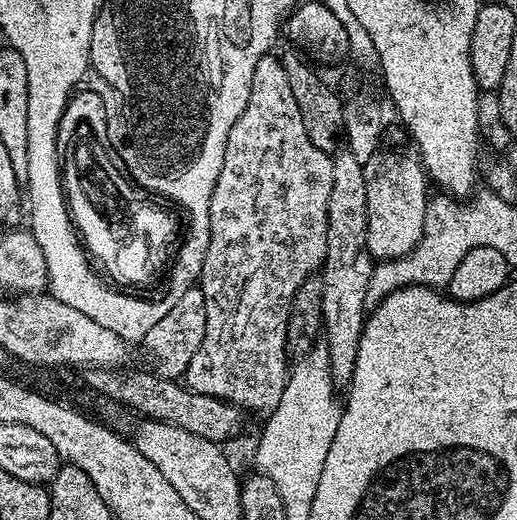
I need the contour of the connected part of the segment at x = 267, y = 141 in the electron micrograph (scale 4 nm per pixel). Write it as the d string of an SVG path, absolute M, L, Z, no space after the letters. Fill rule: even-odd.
M269 53L257 61L257 69L253 69L253 85L249 89L249 103L245 113L235 117L233 129L229 129L229 137L225 145L225 153L221 173L217 177L217 185L213 189L213 197L209 201L209 253L205 253L203 278L201 286L205 297L205 337L201 341L201 349L193 353L193 361L189 361L185 376L186 386L201 395L211 395L215 399L226 399L240 409L252 407L255 411L270 413L281 401L281 393L287 384L289 363L285 358L287 349L287 318L293 301L293 293L301 289L301 285L311 275L322 268L327 252L327 214L329 213L329 189L333 189L332 156L328 152L317 149L313 141L309 141L309 133L305 133L305 125L301 121L301 109L297 105L293 93L289 89L289 81L285 78L282 58Z

